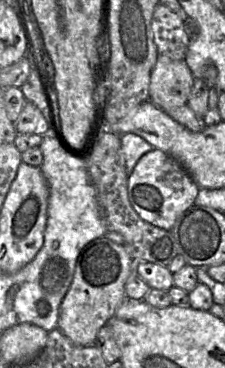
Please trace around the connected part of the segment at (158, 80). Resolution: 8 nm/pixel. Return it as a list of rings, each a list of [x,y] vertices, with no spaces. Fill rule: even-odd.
[[[159,55],[150,77],[150,99],[162,110],[187,105],[194,76],[185,60]]]

